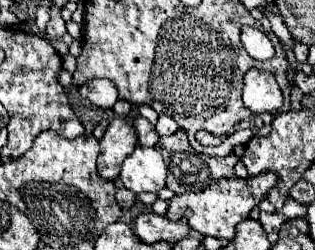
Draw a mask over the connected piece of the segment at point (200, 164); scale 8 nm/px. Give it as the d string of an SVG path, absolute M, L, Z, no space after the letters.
M180 128L178 132L170 134L170 136L162 136L156 144L158 152L164 156L166 166L168 166L168 178L166 178L166 188L170 188L174 194L184 194L184 192L200 192L202 188L210 186L212 182L216 182L218 178L230 178L234 176L234 164L242 158L244 154L244 146L234 146L234 150L220 158L220 156L208 156L204 152L196 152L190 144L188 144L188 136L186 132Z

